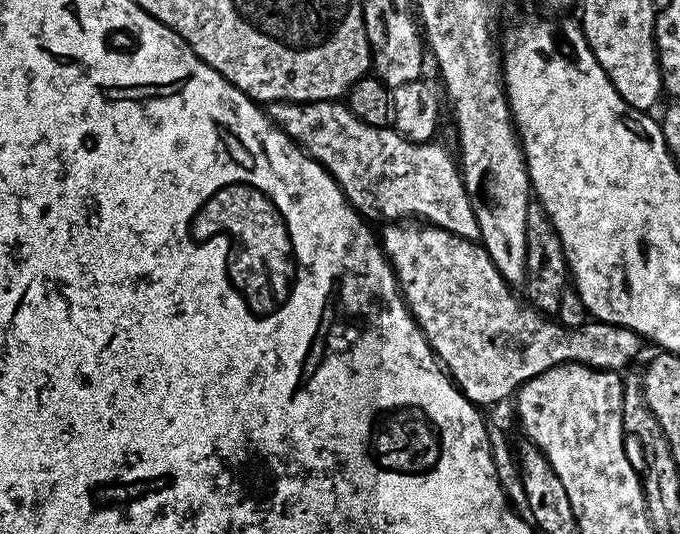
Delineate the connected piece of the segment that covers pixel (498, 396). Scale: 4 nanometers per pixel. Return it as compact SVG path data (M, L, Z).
M415 218L388 222L383 227L379 229L378 239L384 249L384 257L396 274L396 283L400 286L404 303L412 311L416 325L427 338L436 359L470 403L477 406L499 405L506 401L504 399L508 395L509 399L519 392L527 380L559 364L586 364L604 372L623 373L639 358L642 337L634 330L601 320L592 320L582 328L564 328L545 313L537 312L521 297L520 301L512 293L515 292L513 285L507 284L502 274L498 274L498 266L490 262L490 254L486 254L483 244L450 234L450 230L436 228Z

